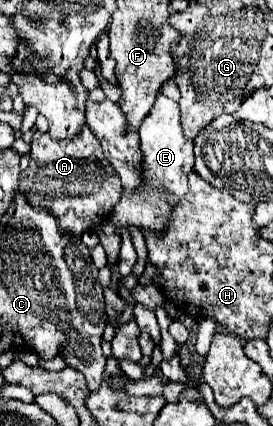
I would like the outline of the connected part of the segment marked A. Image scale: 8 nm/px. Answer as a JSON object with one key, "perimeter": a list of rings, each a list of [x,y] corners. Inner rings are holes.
{"perimeter":[[[81,127],[81,133],[73,139],[51,139],[49,133],[35,133],[31,143],[31,161],[27,171],[21,173],[19,191],[37,205],[37,209],[51,209],[59,217],[63,231],[81,235],[83,231],[97,229],[113,211],[121,199],[121,181],[115,171],[103,171],[103,151],[89,129]]]}

